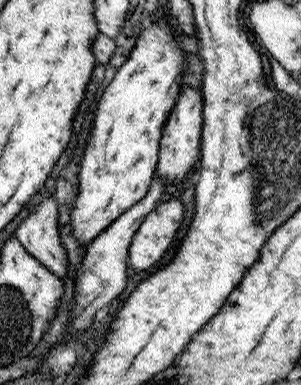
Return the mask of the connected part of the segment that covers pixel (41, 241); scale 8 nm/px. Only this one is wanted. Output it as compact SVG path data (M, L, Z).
M53 198L39 203L16 229L16 237L45 268L65 280L67 252L57 226L57 202Z

